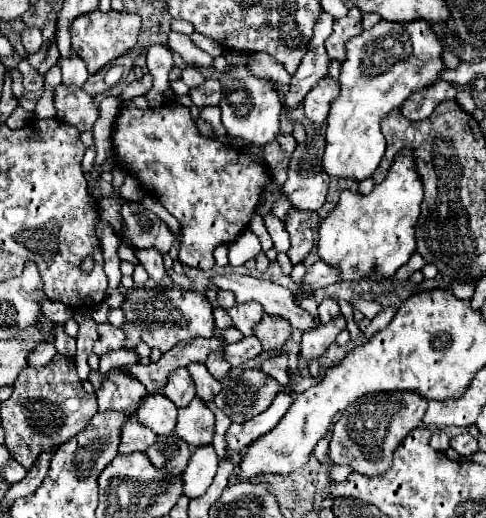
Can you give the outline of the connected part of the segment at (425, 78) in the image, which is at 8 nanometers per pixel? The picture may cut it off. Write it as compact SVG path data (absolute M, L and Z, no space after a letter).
M380 21L372 29L362 31L350 45L346 45L346 61L342 63L340 71L340 93L332 101L330 113L328 113L328 127L326 127L326 151L322 157L322 171L328 177L334 179L350 179L354 183L360 183L376 171L380 165L380 159L386 149L386 139L380 133L380 121L396 107L404 103L414 91L424 89L432 81L440 77L440 71L446 69L442 59L442 45L438 37L434 35L434 29L426 21L412 21L406 25Z

